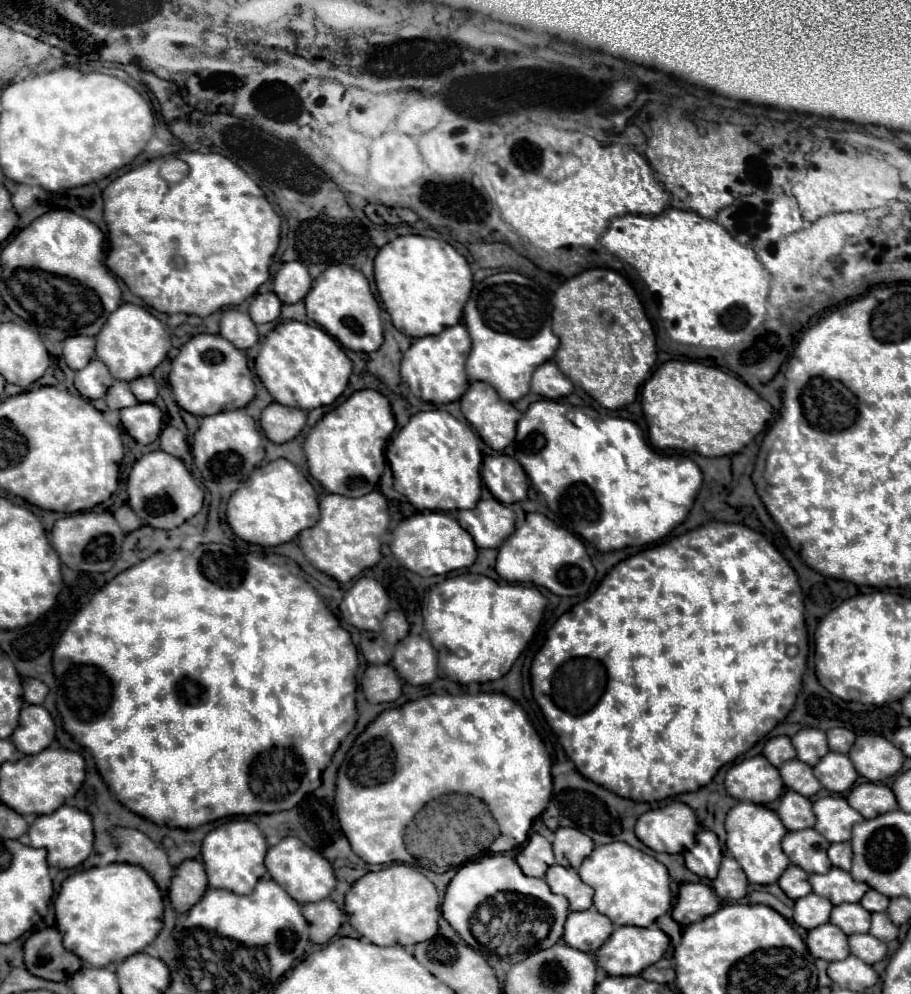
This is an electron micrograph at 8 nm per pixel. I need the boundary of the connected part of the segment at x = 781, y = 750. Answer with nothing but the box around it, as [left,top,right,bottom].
[763,737,797,767]

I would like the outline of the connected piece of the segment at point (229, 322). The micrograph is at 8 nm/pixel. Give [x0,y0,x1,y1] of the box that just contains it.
[221,309,259,349]

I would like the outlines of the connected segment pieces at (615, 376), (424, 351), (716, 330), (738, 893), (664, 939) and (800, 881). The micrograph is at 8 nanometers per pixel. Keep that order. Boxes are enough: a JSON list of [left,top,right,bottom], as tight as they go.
[[553,269,657,409],[401,325,471,405],[601,209,771,349],[713,855,747,899],[597,927,669,977],[777,865,813,899]]

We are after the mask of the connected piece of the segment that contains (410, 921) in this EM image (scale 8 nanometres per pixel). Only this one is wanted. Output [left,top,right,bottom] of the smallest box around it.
[345,863,439,945]

